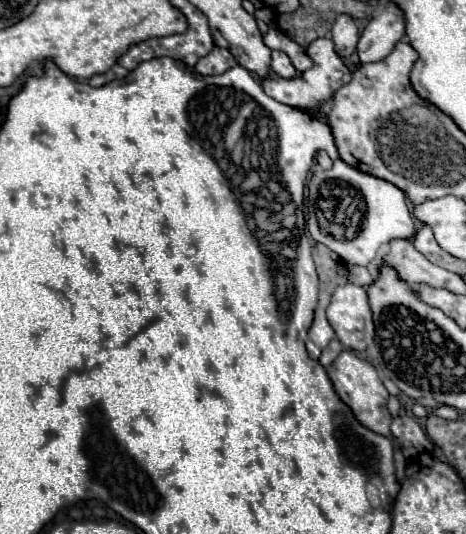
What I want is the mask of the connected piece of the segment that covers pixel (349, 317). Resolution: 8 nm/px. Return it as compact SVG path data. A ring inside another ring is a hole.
M354 283L336 287L326 315L336 331L336 337L346 349L366 351L366 347L372 345L374 321L364 287Z

